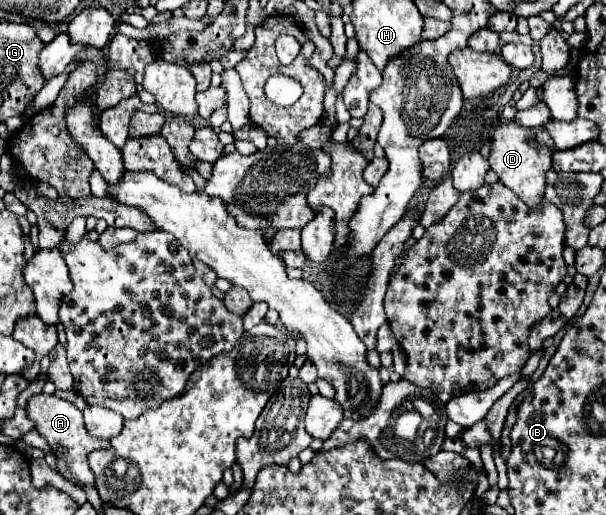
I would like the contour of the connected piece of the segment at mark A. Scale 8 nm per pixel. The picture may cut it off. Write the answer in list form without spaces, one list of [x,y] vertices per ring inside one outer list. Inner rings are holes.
[[[34,395],[28,401],[28,417],[36,423],[38,433],[48,441],[50,449],[56,453],[56,471],[66,477],[68,481],[72,481],[74,485],[78,485],[80,489],[84,489],[86,485],[94,485],[94,477],[92,471],[88,467],[88,455],[96,449],[108,449],[110,441],[104,439],[96,439],[90,437],[90,433],[84,427],[84,419],[82,419],[82,411],[76,409],[72,403],[56,397],[56,395]]]

